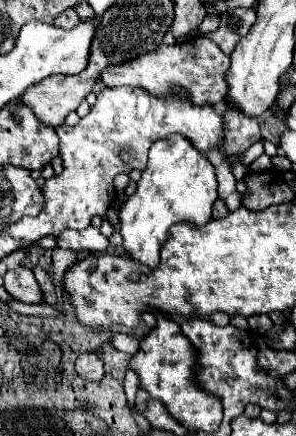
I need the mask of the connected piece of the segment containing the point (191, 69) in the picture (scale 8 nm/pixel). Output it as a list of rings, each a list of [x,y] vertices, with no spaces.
[[[194,38],[176,44],[160,44],[156,50],[138,56],[136,60],[128,60],[118,66],[108,66],[100,72],[100,82],[108,88],[116,86],[134,86],[144,88],[156,96],[166,96],[174,88],[184,88],[190,94],[194,104],[220,104],[228,94],[226,72],[230,68],[230,58],[212,44],[208,38]]]

